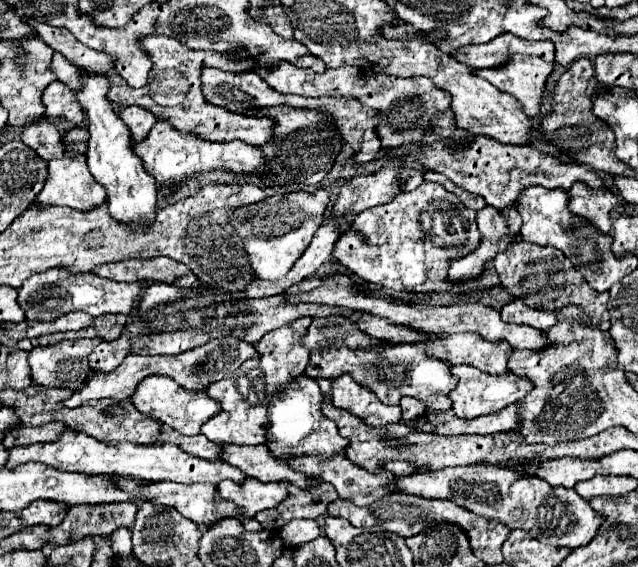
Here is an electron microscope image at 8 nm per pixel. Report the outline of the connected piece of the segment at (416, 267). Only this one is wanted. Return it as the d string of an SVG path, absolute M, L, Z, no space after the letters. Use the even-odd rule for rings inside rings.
M423 180L419 188L415 188L413 192L401 192L389 204L359 212L353 220L351 230L341 234L341 238L337 240L333 258L363 280L381 284L393 292L451 292L461 284L459 280L447 284L451 260L459 260L463 254L473 252L477 244L479 230L475 224L475 212L469 210L455 194L447 192L441 184ZM359 234L365 234L367 242L363 242Z

